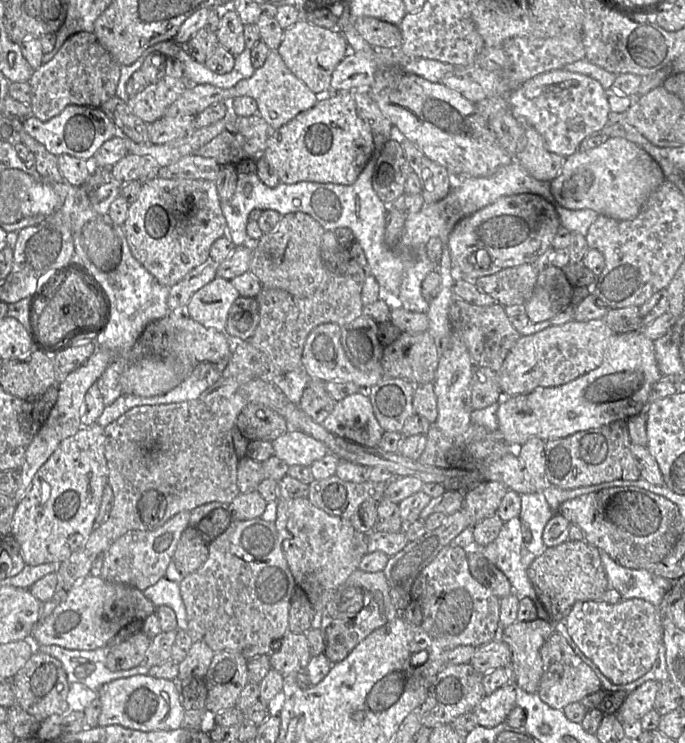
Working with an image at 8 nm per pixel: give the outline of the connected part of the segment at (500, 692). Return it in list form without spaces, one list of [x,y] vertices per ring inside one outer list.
[[[506,684],[486,695],[473,709],[477,723],[484,727],[495,727],[506,721],[510,711],[516,706],[516,692]]]

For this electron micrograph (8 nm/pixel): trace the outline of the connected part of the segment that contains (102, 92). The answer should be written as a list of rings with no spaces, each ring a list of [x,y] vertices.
[[[79,32],[70,36],[58,53],[48,62],[37,68],[30,80],[32,114],[42,122],[49,121],[59,115],[72,104],[101,107],[106,101],[116,95],[116,89],[121,76],[121,66],[110,53],[99,43],[93,32]]]

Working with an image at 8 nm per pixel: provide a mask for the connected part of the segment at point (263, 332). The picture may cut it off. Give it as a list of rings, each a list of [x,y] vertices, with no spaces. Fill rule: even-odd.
[[[325,231],[322,236],[321,258],[324,277],[311,297],[298,298],[284,290],[271,288],[263,288],[255,297],[260,308],[260,323],[254,335],[244,341],[248,341],[268,358],[271,382],[277,374],[300,369],[305,341],[317,326],[335,323],[342,327],[363,315],[362,289],[367,269],[359,266],[350,250],[338,244],[331,231]]]

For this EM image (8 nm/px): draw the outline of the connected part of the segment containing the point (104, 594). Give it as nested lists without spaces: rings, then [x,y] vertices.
[[[87,575],[68,591],[65,600],[48,617],[38,621],[33,628],[32,637],[38,645],[57,645],[69,650],[94,650],[105,647],[133,619],[145,619],[155,612],[156,606],[141,590],[106,581],[100,576]]]

